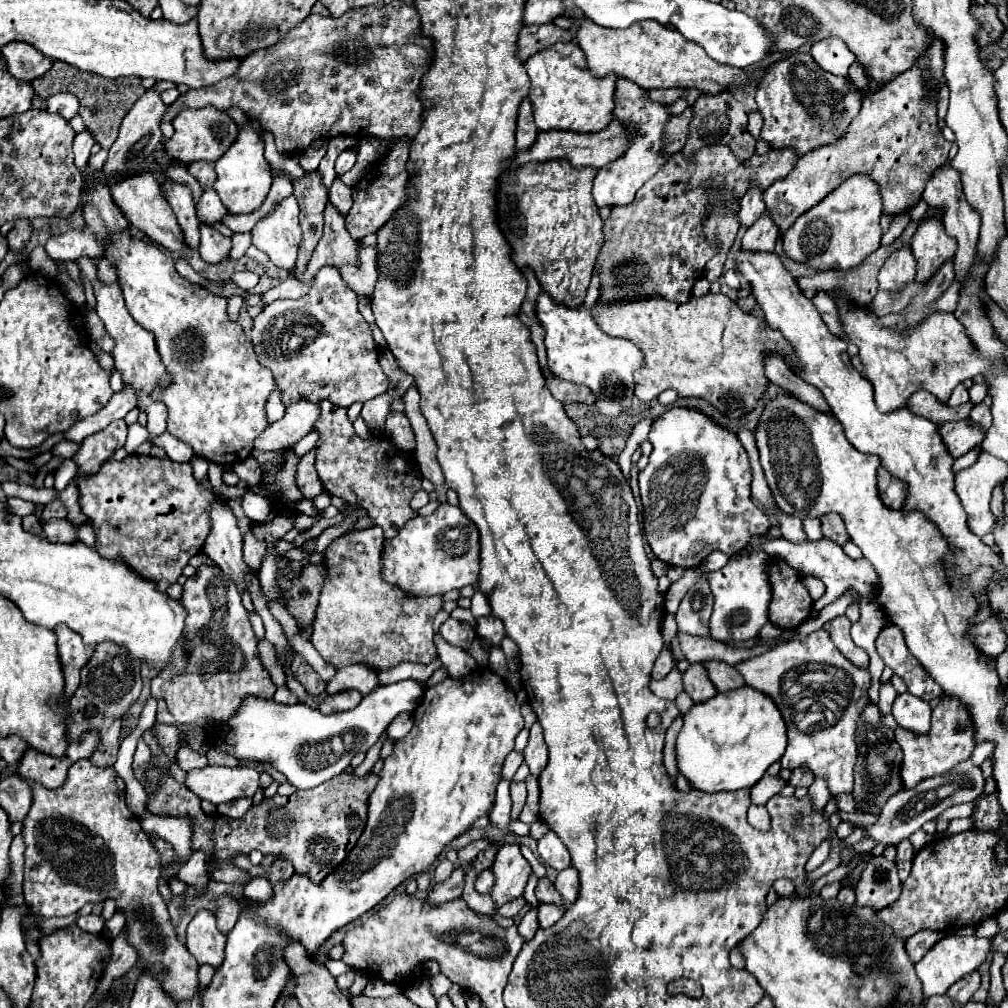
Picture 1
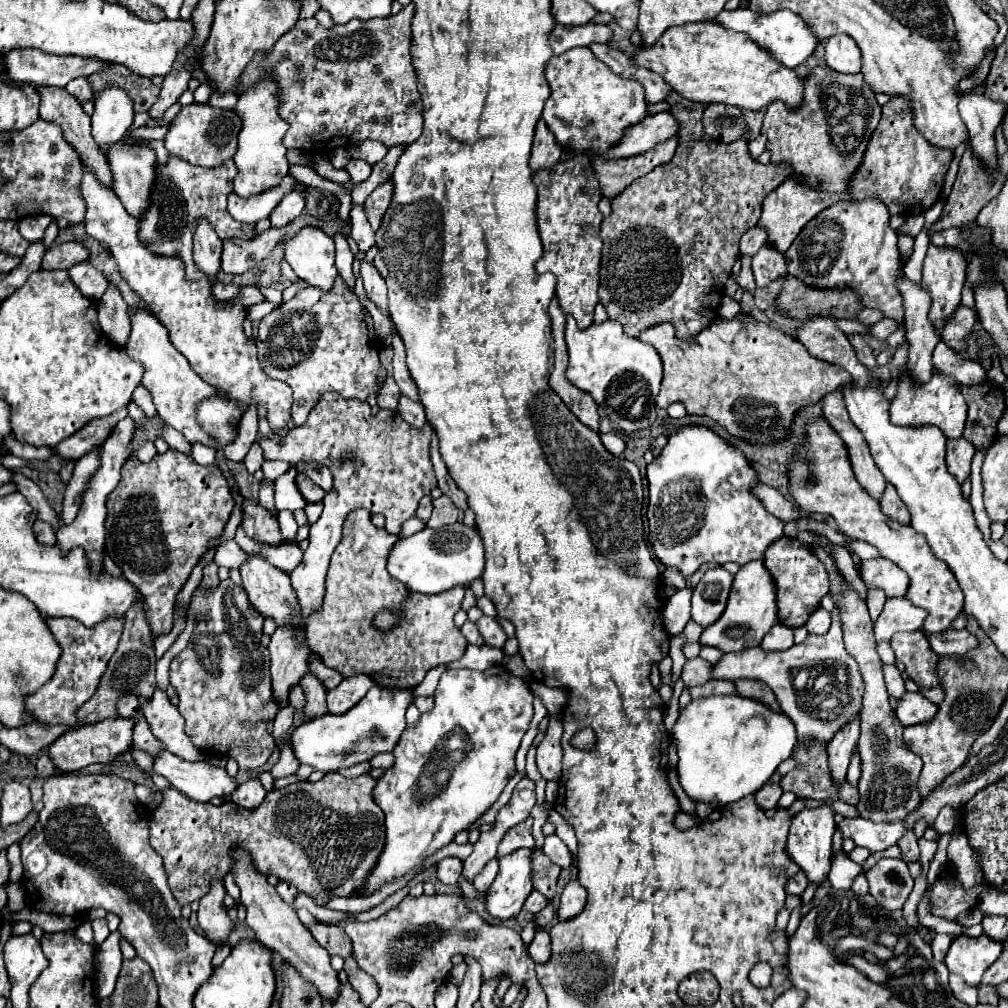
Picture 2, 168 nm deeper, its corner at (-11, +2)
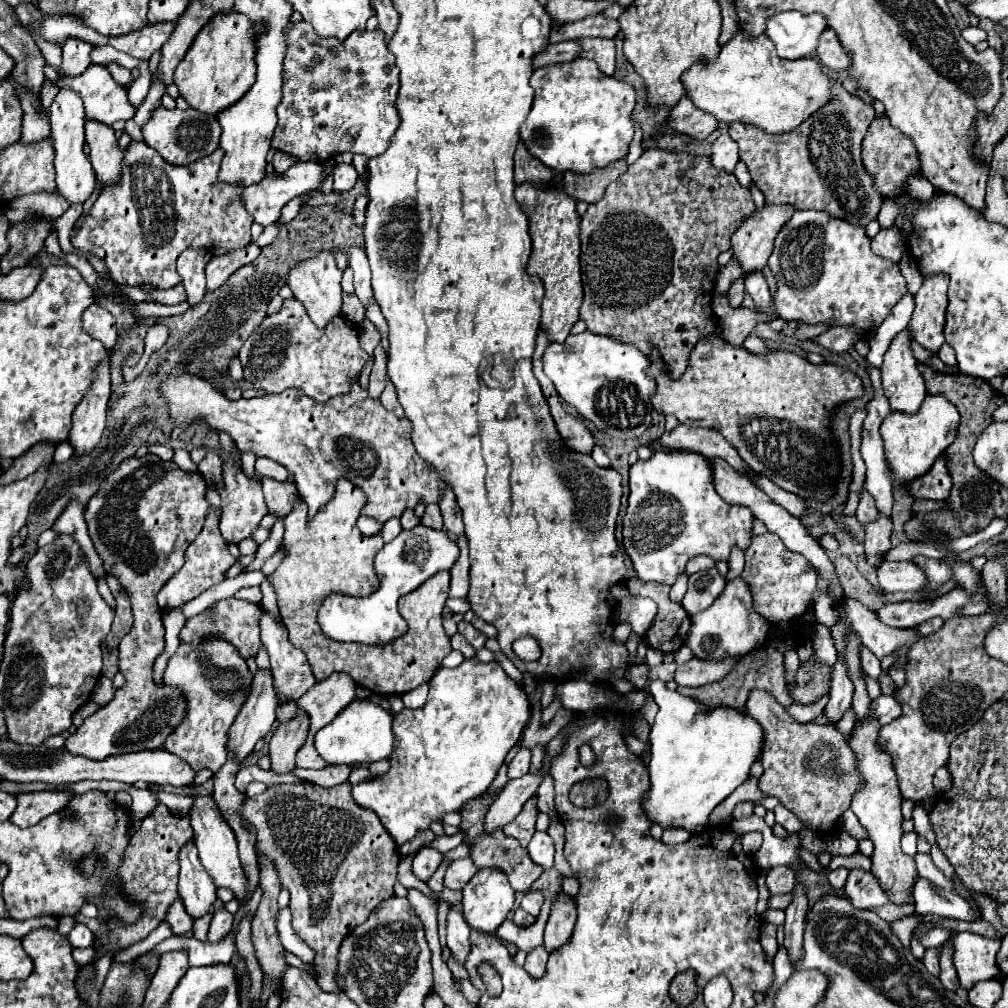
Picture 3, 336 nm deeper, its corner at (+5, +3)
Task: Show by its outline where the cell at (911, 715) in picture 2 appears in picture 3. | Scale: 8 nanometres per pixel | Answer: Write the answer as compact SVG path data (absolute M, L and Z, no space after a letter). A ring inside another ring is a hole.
M880 695L872 701L872 709L868 717L878 719L880 725L888 725L890 721L900 717L900 705L892 695Z

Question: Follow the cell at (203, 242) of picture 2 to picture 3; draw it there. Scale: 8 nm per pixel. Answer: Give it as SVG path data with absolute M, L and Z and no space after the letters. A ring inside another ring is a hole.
M188 249L178 259L178 273L182 277L182 285L186 289L186 303L196 307L206 295L206 277L204 267L212 259L210 251L206 249Z

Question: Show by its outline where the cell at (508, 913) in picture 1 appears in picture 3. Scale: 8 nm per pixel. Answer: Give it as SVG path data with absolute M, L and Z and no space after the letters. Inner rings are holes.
M530 891L530 893L524 895L520 907L522 907L524 911L528 911L530 915L538 917L538 913L540 913L540 909L542 909L542 903L544 903L544 895L542 895L540 891Z

